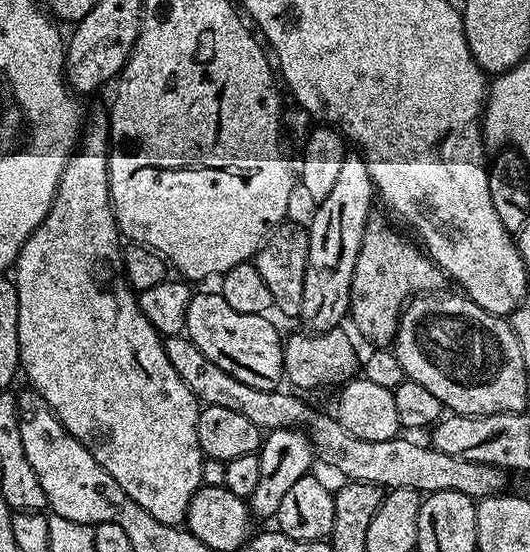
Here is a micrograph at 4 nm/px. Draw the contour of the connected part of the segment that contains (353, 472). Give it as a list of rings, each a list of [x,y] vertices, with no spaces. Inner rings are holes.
[[[185,334],[167,335],[164,342],[168,361],[172,361],[172,369],[176,369],[176,373],[180,373],[180,381],[184,381],[184,385],[188,385],[191,393],[198,398],[199,404],[208,407],[220,405],[223,409],[232,409],[235,413],[241,413],[244,417],[248,417],[248,421],[252,421],[252,425],[261,427],[263,432],[266,433],[278,431],[282,427],[301,429],[310,438],[310,444],[314,446],[315,460],[319,464],[323,463],[324,466],[331,467],[334,471],[339,471],[343,475],[341,477],[343,480],[355,483],[373,483],[375,487],[383,489],[393,489],[395,487],[412,489],[419,493],[459,491],[475,501],[487,499],[490,495],[496,495],[507,490],[506,478],[508,478],[508,475],[503,468],[448,457],[448,453],[440,453],[434,450],[433,446],[425,445],[426,447],[421,447],[420,444],[413,443],[410,439],[402,439],[403,437],[395,437],[388,441],[364,441],[360,437],[348,433],[348,429],[344,429],[344,425],[340,425],[340,421],[333,414],[325,415],[322,411],[313,411],[304,400],[289,395],[289,393],[294,394],[289,390],[265,391],[264,389],[252,389],[252,385],[244,385],[244,381],[236,381],[236,377],[232,377],[232,373],[224,373],[224,369],[220,369],[220,365],[212,365],[212,361],[208,361],[208,357],[204,357],[204,353],[200,353],[200,349],[196,349],[196,345]]]

